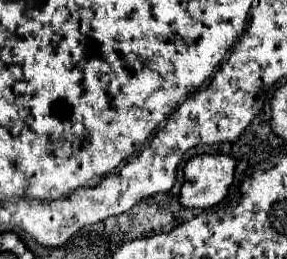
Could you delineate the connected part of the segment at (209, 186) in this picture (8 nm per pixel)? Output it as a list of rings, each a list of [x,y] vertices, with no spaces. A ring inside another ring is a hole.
[[[199,154],[191,158],[183,172],[185,172],[185,184],[181,188],[181,204],[191,208],[211,208],[217,206],[229,192],[229,186],[233,182],[237,160],[225,154]]]

